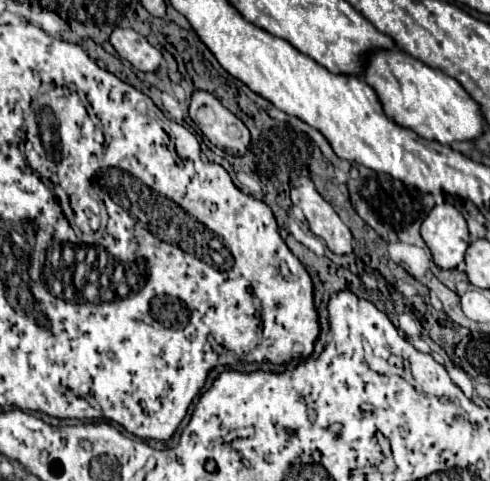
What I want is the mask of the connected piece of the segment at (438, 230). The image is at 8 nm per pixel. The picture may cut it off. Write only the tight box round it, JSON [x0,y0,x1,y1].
[422,204,470,268]

